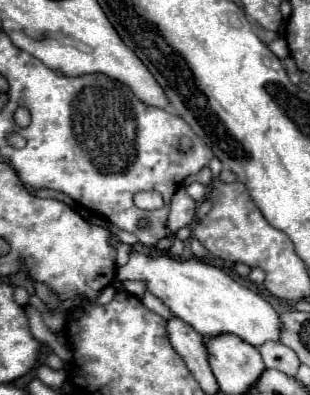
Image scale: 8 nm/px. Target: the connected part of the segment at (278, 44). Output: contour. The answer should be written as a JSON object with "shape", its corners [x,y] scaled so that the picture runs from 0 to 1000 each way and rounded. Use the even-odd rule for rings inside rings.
{"shape":[[[897,96],[884,101],[871,114],[868,124],[897,144],[897,149],[913,152],[932,139],[929,116],[919,96]],[[916,109],[923,116],[916,116]]]}

